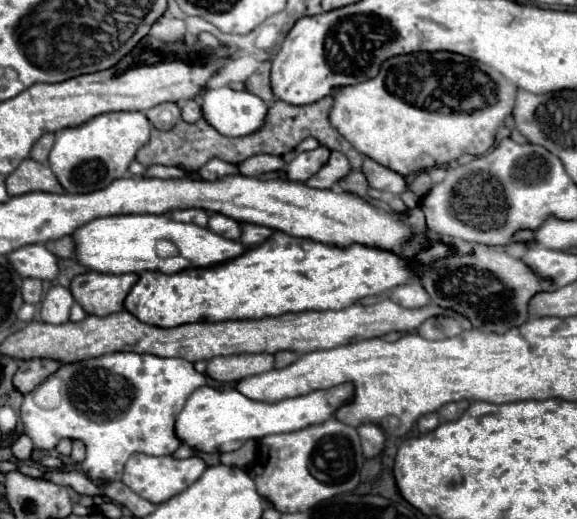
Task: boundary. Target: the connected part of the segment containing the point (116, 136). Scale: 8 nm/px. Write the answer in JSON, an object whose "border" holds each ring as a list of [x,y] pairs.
{"border":[[[109,112],[91,118],[77,128],[65,128],[55,134],[55,144],[49,152],[49,166],[65,192],[81,194],[109,186],[121,178],[141,146],[149,142],[151,122],[143,112]]]}

